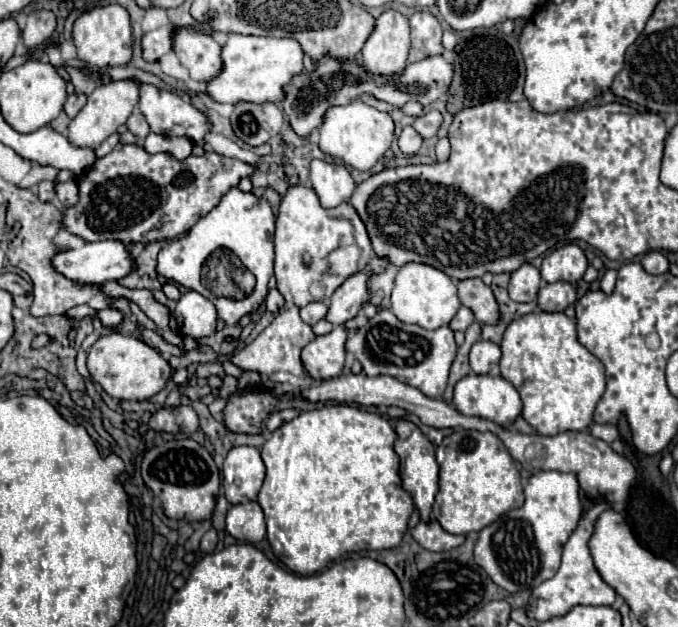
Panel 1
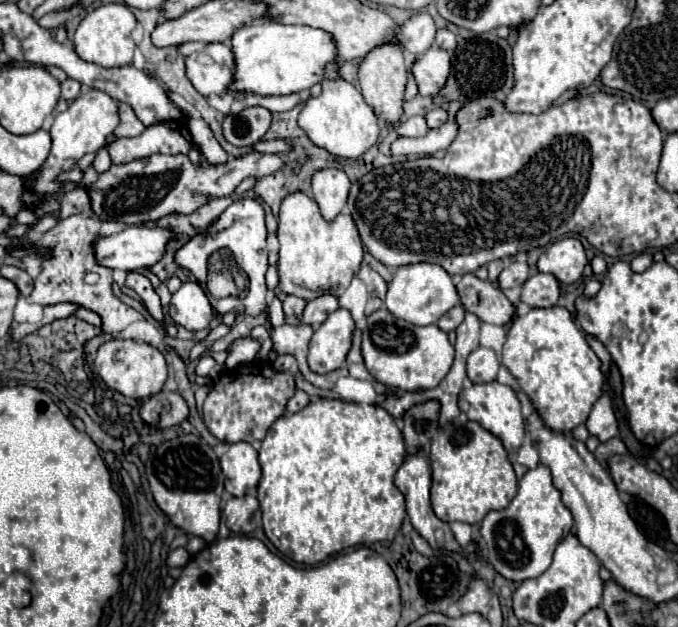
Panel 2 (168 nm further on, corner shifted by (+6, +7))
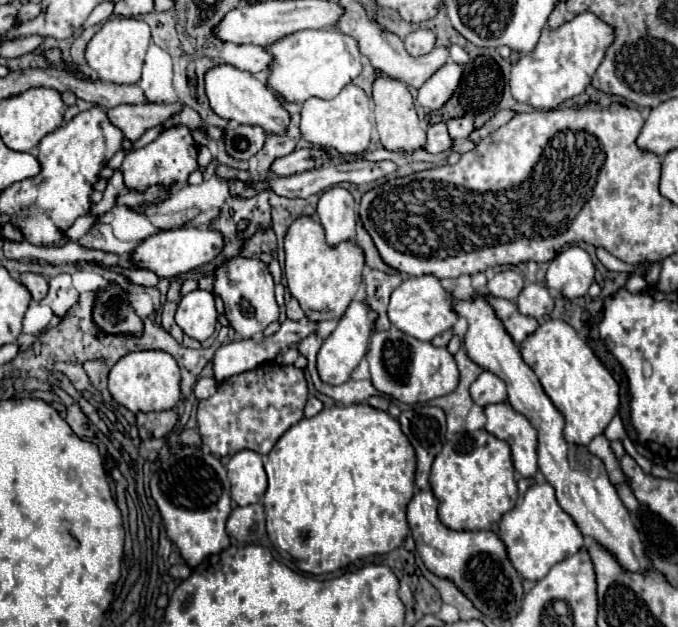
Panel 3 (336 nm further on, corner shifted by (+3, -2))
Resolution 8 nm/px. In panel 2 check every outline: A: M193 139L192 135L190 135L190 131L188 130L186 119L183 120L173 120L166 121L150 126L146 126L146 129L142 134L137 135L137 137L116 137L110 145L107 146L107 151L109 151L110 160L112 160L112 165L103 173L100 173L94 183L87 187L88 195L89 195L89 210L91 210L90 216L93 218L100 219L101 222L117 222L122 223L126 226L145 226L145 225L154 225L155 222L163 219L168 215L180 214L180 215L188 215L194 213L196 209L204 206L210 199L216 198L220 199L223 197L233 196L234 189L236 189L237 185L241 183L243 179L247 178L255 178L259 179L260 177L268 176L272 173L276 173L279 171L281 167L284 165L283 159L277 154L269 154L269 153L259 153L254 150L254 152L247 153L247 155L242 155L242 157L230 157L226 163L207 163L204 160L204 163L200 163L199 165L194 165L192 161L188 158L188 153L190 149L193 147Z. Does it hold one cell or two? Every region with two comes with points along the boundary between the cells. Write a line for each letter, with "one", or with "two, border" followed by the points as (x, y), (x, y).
A: two, border (186, 154), (181, 152), (178, 154), (152, 153), (142, 158), (113, 164)

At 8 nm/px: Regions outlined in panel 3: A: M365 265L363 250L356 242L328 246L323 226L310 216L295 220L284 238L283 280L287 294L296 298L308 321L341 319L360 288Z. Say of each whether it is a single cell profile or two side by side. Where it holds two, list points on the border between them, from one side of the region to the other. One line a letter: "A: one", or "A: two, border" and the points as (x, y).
A: one

